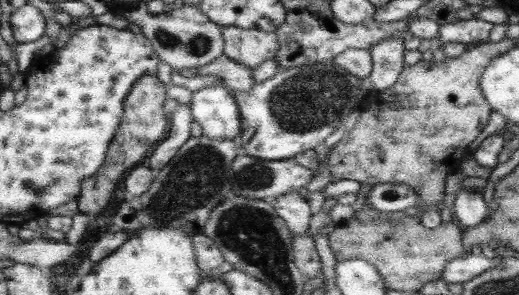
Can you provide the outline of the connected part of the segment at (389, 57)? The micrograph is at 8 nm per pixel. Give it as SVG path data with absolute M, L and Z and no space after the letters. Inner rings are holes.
M388 38L373 46L370 80L376 90L389 90L399 78L405 65L405 40Z

